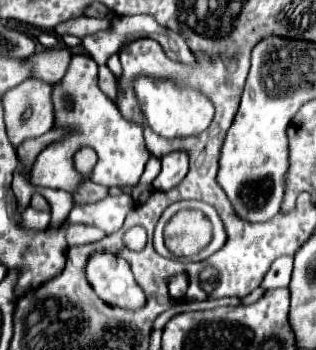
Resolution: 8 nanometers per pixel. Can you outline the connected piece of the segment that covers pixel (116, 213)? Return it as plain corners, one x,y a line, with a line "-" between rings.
130,194
106,196
102,202
72,208
66,224
70,224
70,222
94,224
94,226
102,228
106,234
112,234
122,228
124,218
132,208
134,208
134,202
132,202

